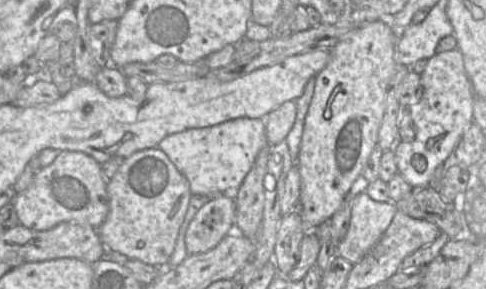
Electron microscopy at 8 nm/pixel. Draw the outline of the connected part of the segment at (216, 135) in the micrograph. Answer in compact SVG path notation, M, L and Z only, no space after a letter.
M237 118L168 135L156 147L167 155L187 179L192 195L215 196L234 193L267 144L263 119Z

